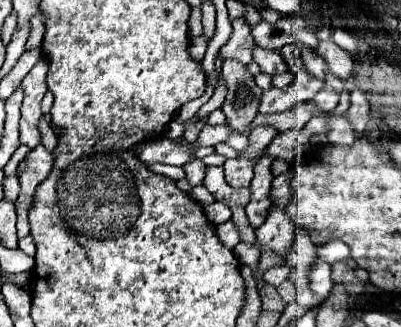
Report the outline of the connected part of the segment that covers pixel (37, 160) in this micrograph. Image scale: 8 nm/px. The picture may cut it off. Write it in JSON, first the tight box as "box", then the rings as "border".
{"box":[16,146,54,238],"border":[[[36,146],[26,156],[26,170],[20,174],[20,196],[16,200],[16,212],[18,212],[18,238],[24,238],[30,234],[30,220],[28,212],[34,204],[34,192],[36,186],[48,178],[48,174],[54,168],[54,154],[46,150],[44,146]]]}

